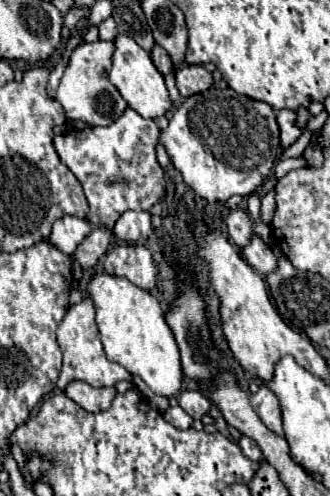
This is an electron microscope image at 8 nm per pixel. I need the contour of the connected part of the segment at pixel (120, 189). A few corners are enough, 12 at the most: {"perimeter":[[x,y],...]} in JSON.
{"perimeter":[[133,109],[55,137],[81,181],[87,221],[165,197],[159,127]]}

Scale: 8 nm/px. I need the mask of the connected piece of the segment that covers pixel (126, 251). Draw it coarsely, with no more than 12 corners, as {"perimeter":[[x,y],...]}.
{"perimeter":[[143,245],[107,253],[105,271],[137,287],[155,287],[157,269]]}

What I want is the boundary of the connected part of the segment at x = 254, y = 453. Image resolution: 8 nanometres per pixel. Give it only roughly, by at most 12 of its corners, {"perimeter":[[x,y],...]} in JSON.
{"perimeter":[[251,437],[237,441],[245,457],[261,461],[263,453]]}

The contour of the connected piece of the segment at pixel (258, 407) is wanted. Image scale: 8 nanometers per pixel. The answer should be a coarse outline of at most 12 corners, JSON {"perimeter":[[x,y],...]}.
{"perimeter":[[261,385],[251,395],[255,413],[273,433],[283,435],[281,407],[273,391]]}

